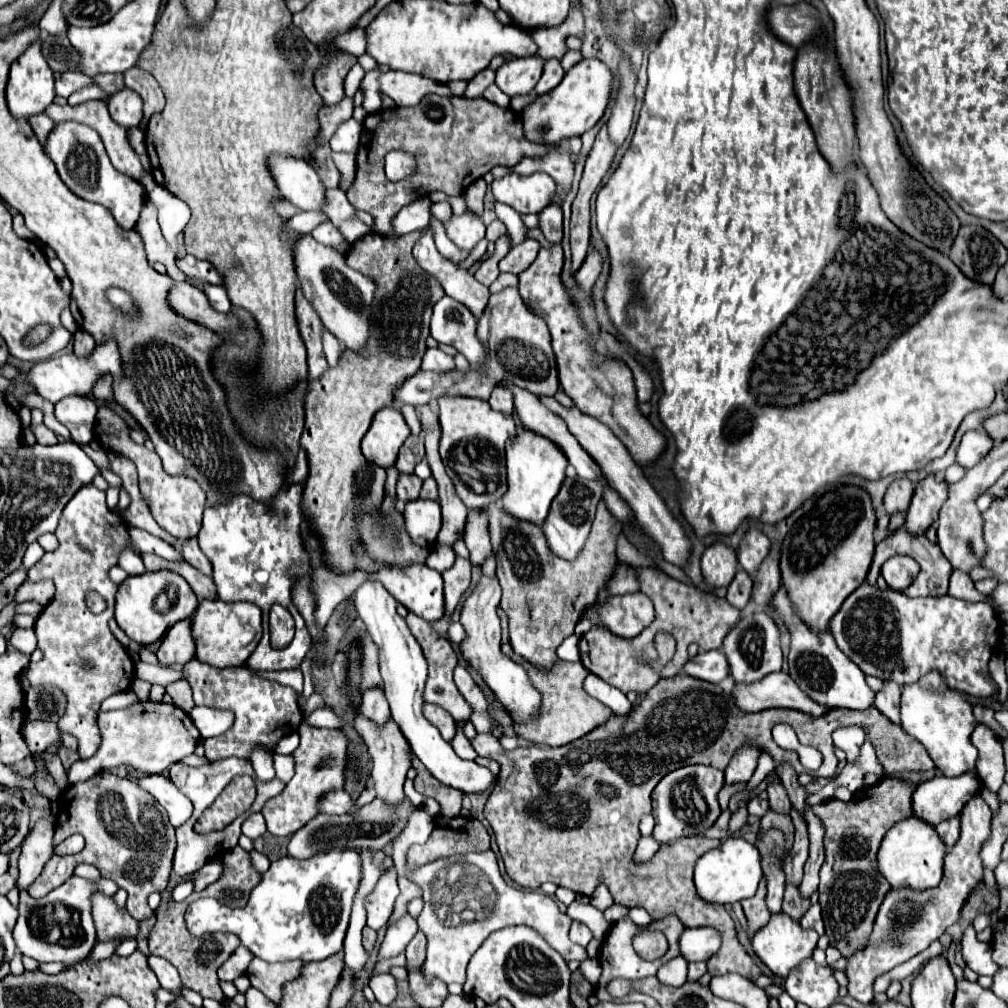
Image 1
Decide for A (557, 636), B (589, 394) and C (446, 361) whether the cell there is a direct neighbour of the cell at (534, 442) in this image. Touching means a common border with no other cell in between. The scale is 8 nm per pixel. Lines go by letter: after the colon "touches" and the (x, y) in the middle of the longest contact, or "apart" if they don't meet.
A: touches (517, 517)
B: apart
C: apart

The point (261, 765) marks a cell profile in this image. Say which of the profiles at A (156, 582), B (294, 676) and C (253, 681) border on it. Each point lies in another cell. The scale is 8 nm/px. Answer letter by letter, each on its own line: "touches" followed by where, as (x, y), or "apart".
A: apart
B: apart
C: touches (261, 746)

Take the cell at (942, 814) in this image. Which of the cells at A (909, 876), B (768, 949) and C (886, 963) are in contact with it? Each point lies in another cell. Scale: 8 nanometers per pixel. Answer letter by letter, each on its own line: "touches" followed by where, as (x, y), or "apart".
A: touches (922, 820)
B: apart
C: touches (966, 802)

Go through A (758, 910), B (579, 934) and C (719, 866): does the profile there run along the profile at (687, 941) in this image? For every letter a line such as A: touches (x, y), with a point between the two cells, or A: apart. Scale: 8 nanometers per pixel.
A: apart
B: apart
C: apart

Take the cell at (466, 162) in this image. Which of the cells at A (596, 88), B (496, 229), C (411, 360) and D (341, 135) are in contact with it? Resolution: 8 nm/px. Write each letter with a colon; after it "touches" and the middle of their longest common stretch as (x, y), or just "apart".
A: touches (526, 138)
B: apart
C: touches (383, 234)
D: touches (360, 137)

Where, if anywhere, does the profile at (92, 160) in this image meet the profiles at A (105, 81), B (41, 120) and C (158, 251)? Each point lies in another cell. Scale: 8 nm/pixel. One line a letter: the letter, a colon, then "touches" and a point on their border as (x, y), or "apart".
A: apart
B: touches (48, 134)
C: touches (140, 212)

